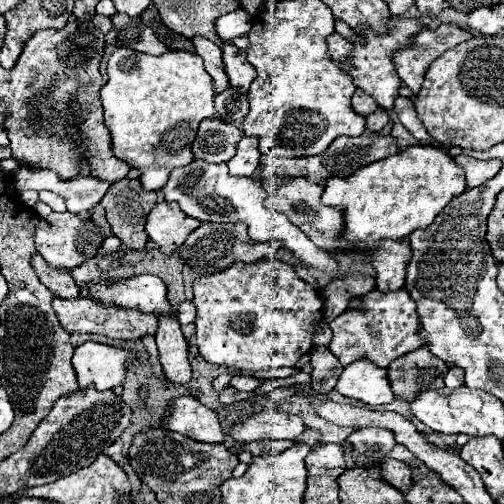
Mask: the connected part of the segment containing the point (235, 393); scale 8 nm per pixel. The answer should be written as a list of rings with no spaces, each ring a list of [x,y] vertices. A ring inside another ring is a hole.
[[[233,387],[225,388],[225,391],[219,393],[219,402],[223,405],[231,405],[249,398],[249,393],[239,391]]]

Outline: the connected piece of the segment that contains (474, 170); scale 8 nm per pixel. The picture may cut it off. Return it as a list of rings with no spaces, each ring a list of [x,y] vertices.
[[[457,155],[455,163],[465,169],[467,187],[483,185],[485,181],[493,179],[499,173],[499,169],[501,169],[501,161],[497,161],[497,159],[477,161],[477,159],[471,159],[471,157],[465,157],[465,155]]]

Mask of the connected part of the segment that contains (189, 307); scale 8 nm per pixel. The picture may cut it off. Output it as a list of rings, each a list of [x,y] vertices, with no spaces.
[[[185,301],[177,307],[177,319],[181,323],[193,323],[195,321],[195,305],[193,301]]]

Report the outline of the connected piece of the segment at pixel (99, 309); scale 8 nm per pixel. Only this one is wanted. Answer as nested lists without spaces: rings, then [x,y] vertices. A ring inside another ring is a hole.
[[[85,297],[77,299],[53,299],[53,311],[61,323],[61,327],[71,333],[71,335],[81,335],[81,333],[99,333],[105,337],[113,339],[125,339],[125,341],[137,341],[143,339],[145,335],[155,335],[157,333],[157,315],[145,315],[141,311],[129,311],[113,305],[103,305]]]

